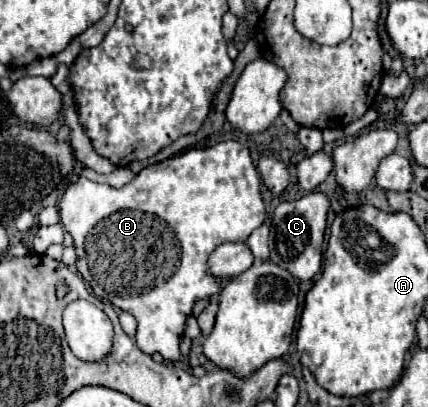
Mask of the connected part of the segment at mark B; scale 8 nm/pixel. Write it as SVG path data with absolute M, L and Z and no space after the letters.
M235 140L219 142L203 150L193 148L151 164L119 190L87 178L69 184L59 200L59 216L65 230L73 236L77 270L97 298L135 316L139 324L135 336L137 346L145 354L159 352L165 360L179 360L179 340L195 302L207 300L221 290L221 280L213 280L207 274L207 256L219 244L245 242L245 238L263 224L265 206L259 184L259 172L253 166L249 150Z

